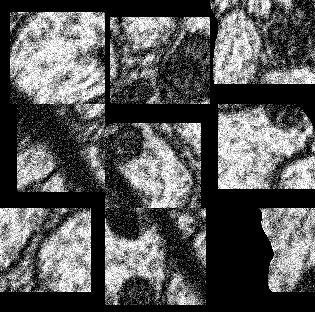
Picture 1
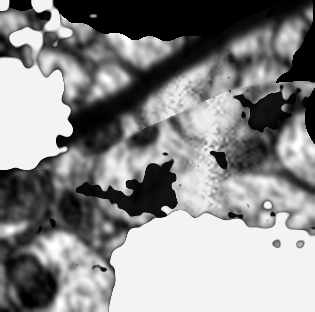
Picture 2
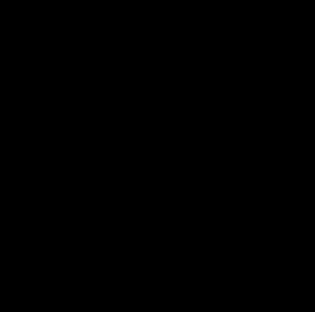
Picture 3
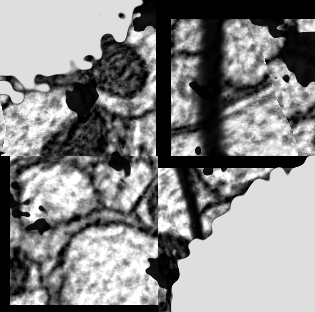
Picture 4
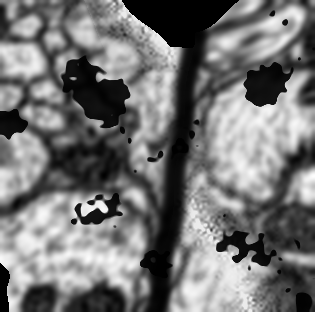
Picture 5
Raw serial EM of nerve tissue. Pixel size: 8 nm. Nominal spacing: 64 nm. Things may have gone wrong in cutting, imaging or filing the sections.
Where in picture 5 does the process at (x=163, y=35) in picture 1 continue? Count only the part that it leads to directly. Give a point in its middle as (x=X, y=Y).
(x=249, y=125)

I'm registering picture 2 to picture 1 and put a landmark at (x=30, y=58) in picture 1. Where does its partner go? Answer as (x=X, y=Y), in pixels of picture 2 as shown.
(x=97, y=286)

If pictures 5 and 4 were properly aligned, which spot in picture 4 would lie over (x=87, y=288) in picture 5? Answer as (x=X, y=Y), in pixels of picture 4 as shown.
(x=162, y=228)

